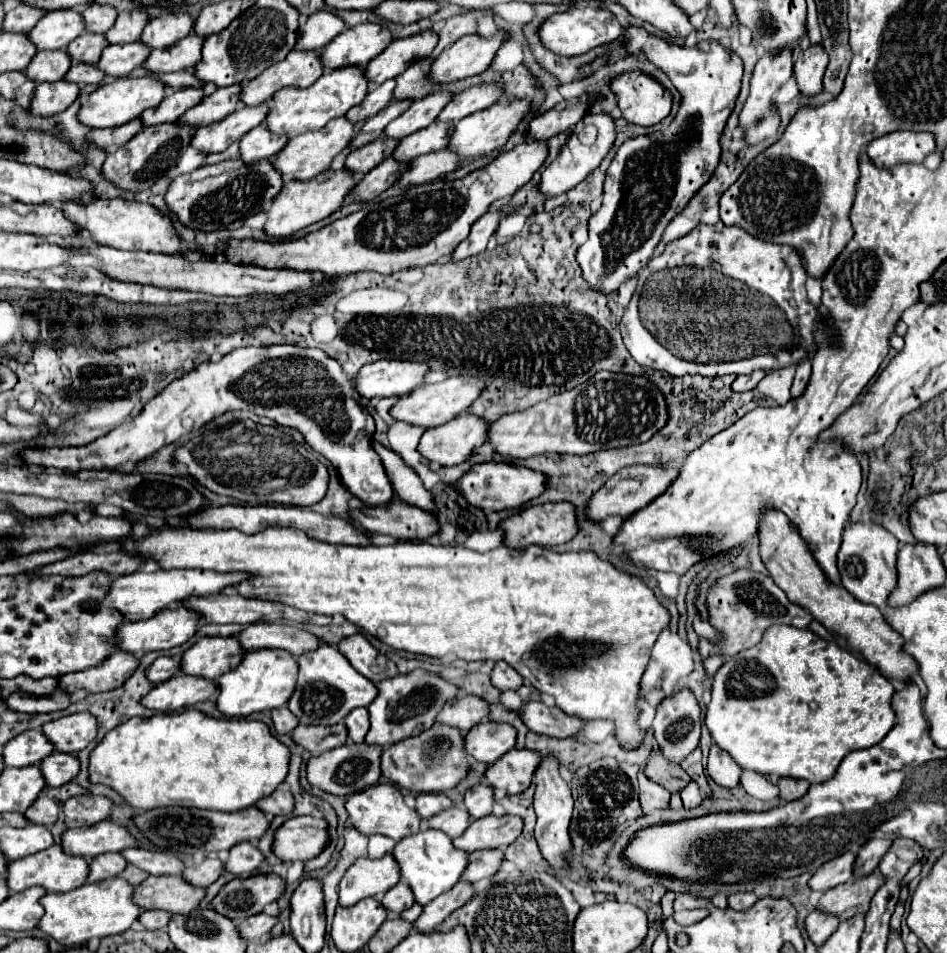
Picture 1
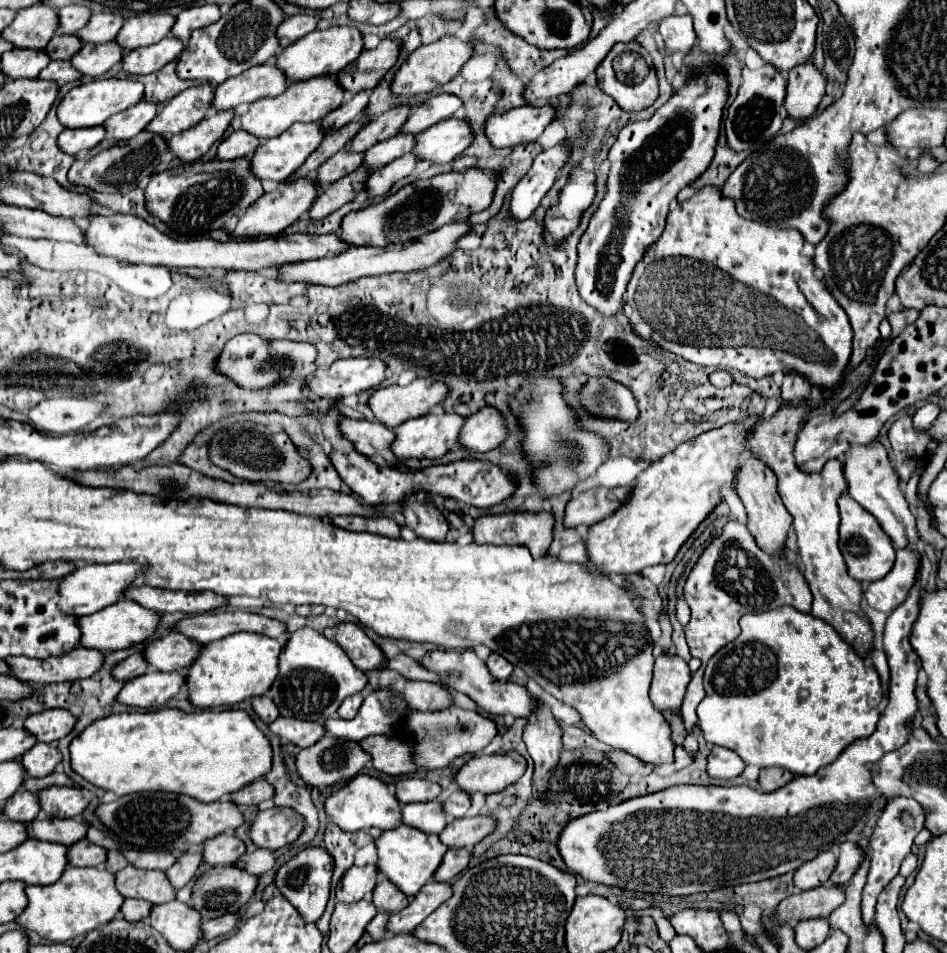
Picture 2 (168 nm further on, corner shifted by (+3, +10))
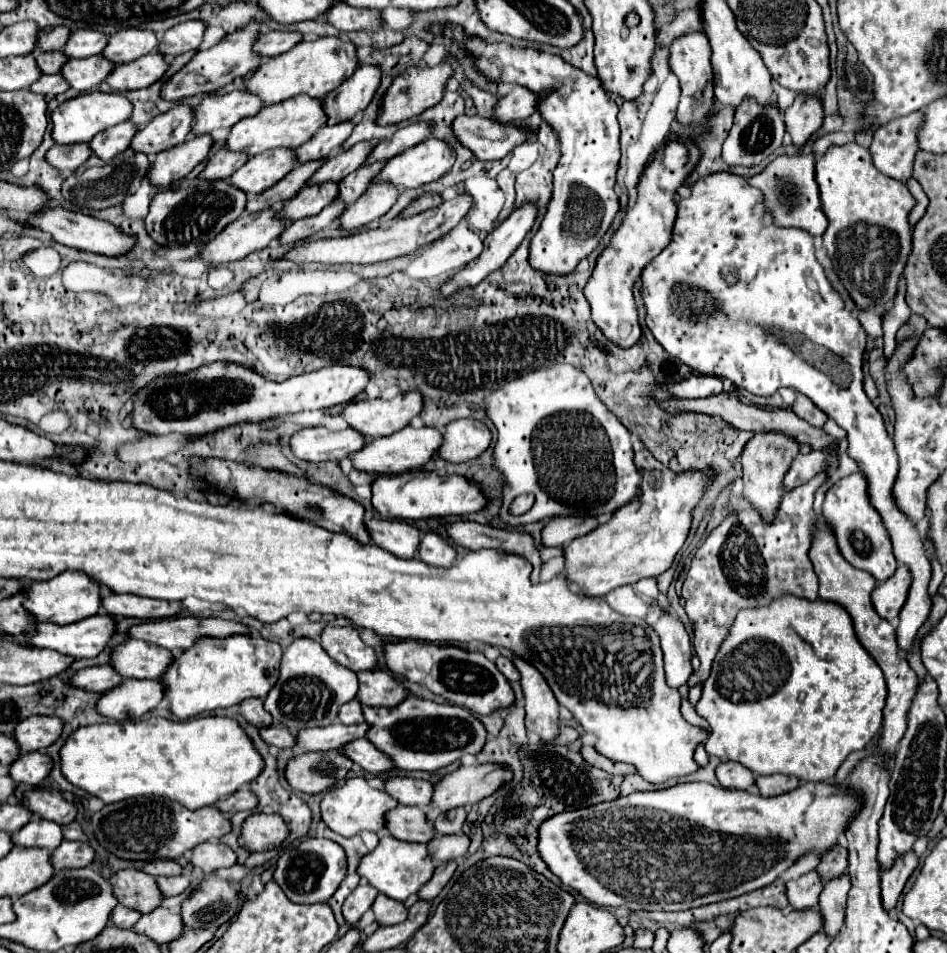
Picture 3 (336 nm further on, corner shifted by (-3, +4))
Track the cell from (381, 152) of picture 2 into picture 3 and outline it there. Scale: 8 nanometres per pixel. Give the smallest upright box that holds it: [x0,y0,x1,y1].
[339,162,387,204]

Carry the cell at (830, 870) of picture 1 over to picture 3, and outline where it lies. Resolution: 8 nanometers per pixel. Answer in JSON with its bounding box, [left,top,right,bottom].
[787,870,825,910]

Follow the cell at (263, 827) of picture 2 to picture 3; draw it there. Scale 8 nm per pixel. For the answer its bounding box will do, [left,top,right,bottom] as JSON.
[239,814,289,852]

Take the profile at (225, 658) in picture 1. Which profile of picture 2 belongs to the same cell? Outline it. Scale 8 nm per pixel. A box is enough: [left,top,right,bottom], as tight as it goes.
[143,634,199,672]

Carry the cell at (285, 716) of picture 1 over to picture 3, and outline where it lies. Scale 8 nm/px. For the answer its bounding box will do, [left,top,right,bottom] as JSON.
[241,698,273,728]

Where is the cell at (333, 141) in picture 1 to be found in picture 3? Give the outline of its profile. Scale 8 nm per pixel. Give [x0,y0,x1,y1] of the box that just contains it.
[229,148,299,194]

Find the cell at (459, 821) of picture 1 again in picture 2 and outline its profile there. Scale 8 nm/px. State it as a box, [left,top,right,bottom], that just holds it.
[403,802,447,834]

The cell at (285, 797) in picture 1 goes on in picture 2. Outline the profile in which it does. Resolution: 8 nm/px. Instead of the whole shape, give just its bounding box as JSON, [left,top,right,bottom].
[231,778,273,808]

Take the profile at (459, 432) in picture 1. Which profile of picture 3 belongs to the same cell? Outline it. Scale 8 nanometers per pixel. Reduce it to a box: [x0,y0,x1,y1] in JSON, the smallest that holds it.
[349,428,443,474]

